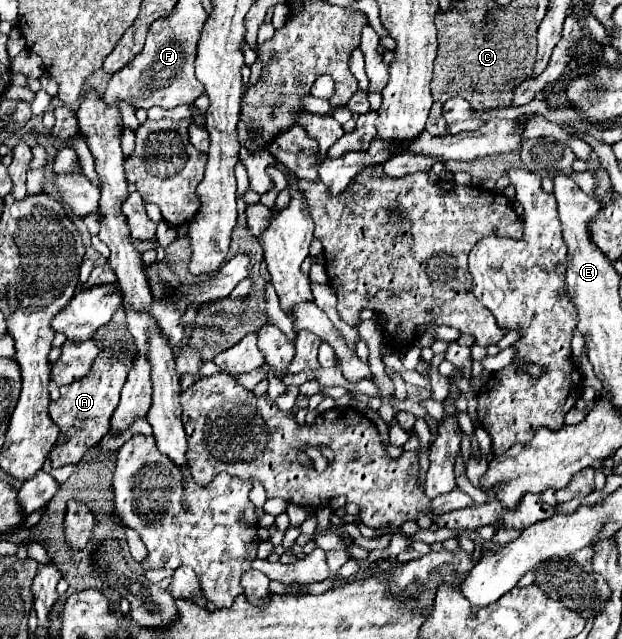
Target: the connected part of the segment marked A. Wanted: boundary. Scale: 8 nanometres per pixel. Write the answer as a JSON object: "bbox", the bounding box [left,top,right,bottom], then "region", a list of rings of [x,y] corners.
{"bbox":[49,355,133,467],"region":[[[99,355],[85,377],[59,389],[61,397],[49,405],[49,417],[67,435],[67,441],[51,451],[49,459],[53,467],[77,463],[81,455],[89,447],[93,447],[93,443],[101,441],[101,437],[109,431],[109,419],[113,415],[113,409],[117,409],[119,393],[125,385],[125,375],[129,373],[129,367],[133,367],[133,363],[109,363],[105,355]]]}

